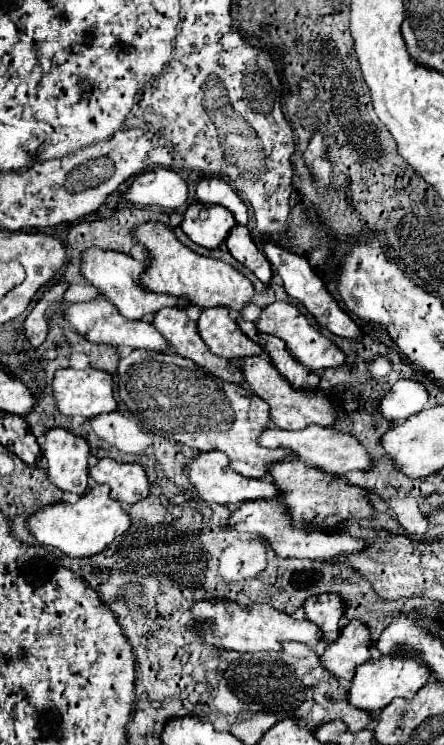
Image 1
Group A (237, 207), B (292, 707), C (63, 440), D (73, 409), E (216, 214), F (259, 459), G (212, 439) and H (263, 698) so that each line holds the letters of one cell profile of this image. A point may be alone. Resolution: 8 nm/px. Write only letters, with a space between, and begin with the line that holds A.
A
B H
C
D
E
F G

